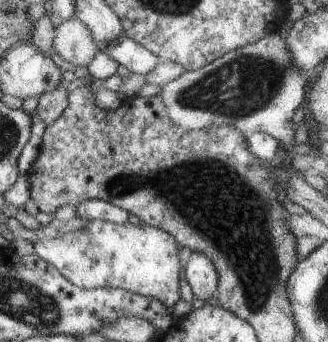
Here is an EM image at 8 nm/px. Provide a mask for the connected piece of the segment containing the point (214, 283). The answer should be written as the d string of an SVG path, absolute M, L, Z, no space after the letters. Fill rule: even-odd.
M186 252L185 278L197 300L210 303L218 288L218 275L214 263L199 252Z

